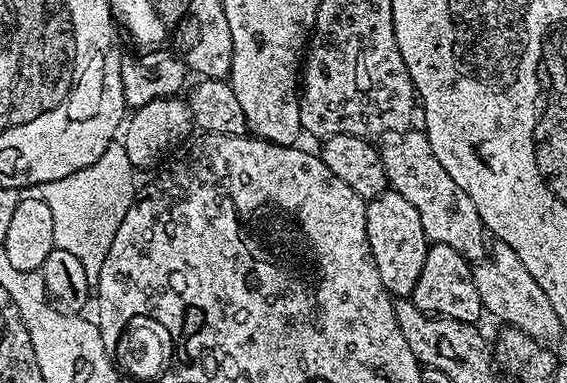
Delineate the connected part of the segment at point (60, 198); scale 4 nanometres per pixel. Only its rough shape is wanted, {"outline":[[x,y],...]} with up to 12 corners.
{"outline":[[115,139],[95,163],[39,186],[56,248],[99,279],[138,196]]}

